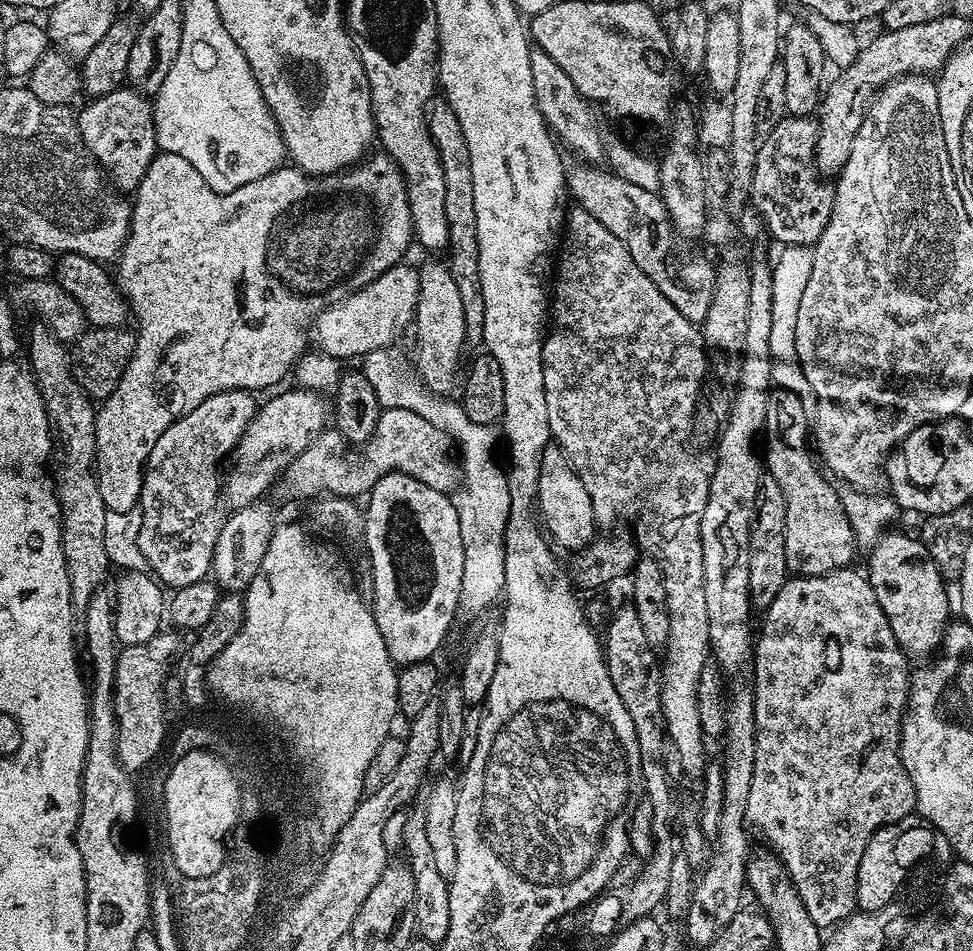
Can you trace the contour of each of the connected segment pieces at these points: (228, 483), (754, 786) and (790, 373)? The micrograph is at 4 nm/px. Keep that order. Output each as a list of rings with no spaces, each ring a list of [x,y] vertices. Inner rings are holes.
[[[292,386],[292,389],[290,389],[289,392],[279,392],[280,391],[277,391],[275,394],[272,394],[277,394],[277,396],[270,397],[269,400],[265,402],[265,404],[263,401],[263,403],[257,407],[254,418],[250,424],[246,426],[246,430],[242,434],[242,438],[236,444],[236,448],[233,449],[230,459],[227,461],[226,471],[222,476],[222,504],[225,509],[235,510],[237,508],[248,507],[250,504],[257,503],[257,501],[263,497],[260,495],[262,495],[272,483],[273,487],[273,485],[275,485],[277,481],[281,479],[284,469],[290,466],[290,462],[294,462],[294,458],[298,458],[298,454],[302,454],[302,450],[306,450],[306,446],[310,446],[310,442],[318,433],[325,431],[326,424],[324,424],[324,419],[326,419],[326,421],[329,419],[330,408],[327,403],[324,405],[325,397],[321,395],[321,393],[309,392],[307,388],[301,388],[299,386]]]
[[[849,566],[827,572],[824,576],[793,575],[785,580],[782,590],[778,590],[763,613],[764,625],[760,628],[760,637],[758,634],[754,640],[756,745],[747,823],[764,835],[768,843],[765,845],[770,846],[771,851],[780,857],[792,885],[798,890],[798,898],[802,898],[802,906],[806,906],[806,914],[810,914],[812,921],[822,930],[835,928],[857,911],[858,866],[862,862],[862,850],[866,850],[866,842],[870,842],[878,829],[888,824],[897,824],[899,820],[907,820],[916,812],[914,786],[900,761],[900,725],[908,707],[910,660],[898,646],[894,630],[890,630],[890,622],[886,614],[882,614],[882,606],[878,606],[878,598],[874,598],[874,590],[868,585],[867,575],[863,571],[855,572],[854,569]]]
[[[790,244],[779,249],[780,257],[775,257],[772,264],[774,278],[774,319],[770,329],[770,354],[774,361],[772,378],[779,387],[798,394],[804,405],[813,403],[810,382],[806,382],[806,374],[796,357],[794,346],[794,326],[798,326],[798,305],[802,303],[802,294],[806,291],[806,282],[810,282],[810,266],[814,266],[812,248],[806,244]]]

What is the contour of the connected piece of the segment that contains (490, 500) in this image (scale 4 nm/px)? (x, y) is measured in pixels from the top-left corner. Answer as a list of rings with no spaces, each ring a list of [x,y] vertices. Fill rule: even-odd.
[[[379,348],[361,357],[360,371],[374,389],[374,394],[383,409],[414,410],[421,418],[426,418],[438,430],[455,438],[458,449],[458,463],[462,469],[462,486],[454,493],[454,503],[458,510],[458,526],[462,534],[462,590],[459,607],[468,612],[480,612],[500,598],[506,578],[506,558],[504,557],[504,532],[508,529],[508,515],[512,509],[512,499],[508,489],[508,478],[503,467],[496,465],[492,457],[492,447],[498,444],[498,432],[490,424],[465,423],[464,436],[458,436],[462,425],[462,408],[447,395],[429,391],[423,383],[411,380],[400,370],[388,348]]]

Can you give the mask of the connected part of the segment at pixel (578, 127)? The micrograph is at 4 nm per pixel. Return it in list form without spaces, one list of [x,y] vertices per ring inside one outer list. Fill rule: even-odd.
[[[533,47],[530,54],[531,81],[534,85],[535,101],[549,129],[557,139],[574,150],[587,163],[601,163],[605,159],[605,143],[591,110],[591,103],[584,99],[574,86],[573,80],[562,66],[554,62],[544,50]]]

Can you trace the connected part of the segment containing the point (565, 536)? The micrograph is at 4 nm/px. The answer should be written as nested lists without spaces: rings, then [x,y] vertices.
[[[548,446],[540,453],[538,490],[534,504],[538,509],[543,531],[547,533],[557,549],[569,548],[569,553],[575,554],[597,539],[598,528],[594,523],[594,506],[590,502],[590,494],[586,486],[582,486],[578,474],[559,447]]]

